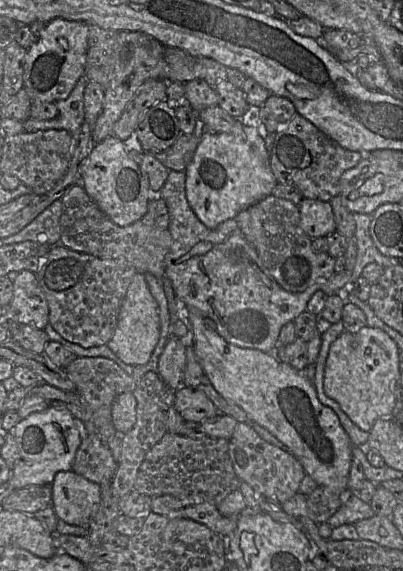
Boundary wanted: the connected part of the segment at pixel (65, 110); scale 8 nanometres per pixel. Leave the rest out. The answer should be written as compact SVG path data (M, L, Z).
M83 76L77 82L68 98L54 102L59 114L54 119L24 121L24 132L36 132L49 129L62 129L68 132L78 132L85 119L84 91L86 78Z

